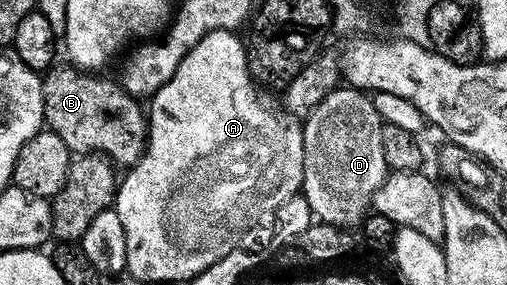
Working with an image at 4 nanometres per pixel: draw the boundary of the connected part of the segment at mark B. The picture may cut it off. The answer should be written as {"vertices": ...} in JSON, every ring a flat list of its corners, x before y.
{"vertices":[[55,66,42,77,43,118,48,129,60,136,71,154,99,153,116,165,133,166,147,149,149,120,138,99,124,91,122,83,102,80,99,74,88,74,74,66]]}

